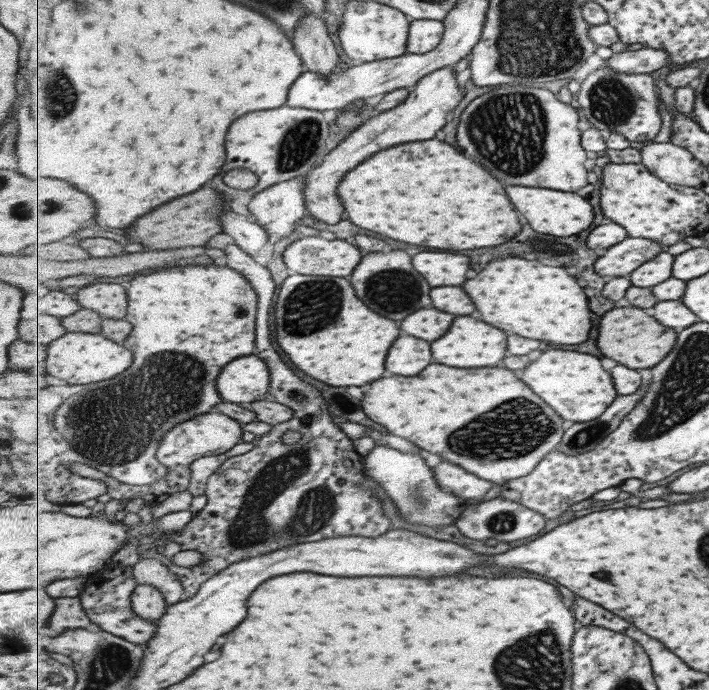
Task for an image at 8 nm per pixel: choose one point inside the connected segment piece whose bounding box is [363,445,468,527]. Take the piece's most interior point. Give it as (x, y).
(406, 479)

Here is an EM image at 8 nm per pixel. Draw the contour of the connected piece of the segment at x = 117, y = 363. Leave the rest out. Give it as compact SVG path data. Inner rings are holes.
M69 332L67 336L55 340L49 346L47 370L53 374L53 380L60 382L55 376L63 378L65 384L93 384L101 380L109 380L125 372L133 364L133 352L125 346L101 336L87 332Z

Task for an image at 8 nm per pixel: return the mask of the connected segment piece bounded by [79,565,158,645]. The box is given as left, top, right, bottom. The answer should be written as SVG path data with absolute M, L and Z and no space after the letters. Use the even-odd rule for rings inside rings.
M115 566L113 574L109 574L109 580L99 580L99 582L89 584L79 597L87 615L91 617L91 621L100 626L100 630L123 637L133 644L147 645L157 634L158 623L135 613L132 600L138 584L133 572L134 568L131 566Z

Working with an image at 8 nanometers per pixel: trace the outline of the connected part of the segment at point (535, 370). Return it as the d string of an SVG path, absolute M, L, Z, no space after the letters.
M549 350L539 360L529 364L521 372L523 380L543 396L569 424L597 420L620 395L611 380L611 374L603 368L601 358L583 352Z

